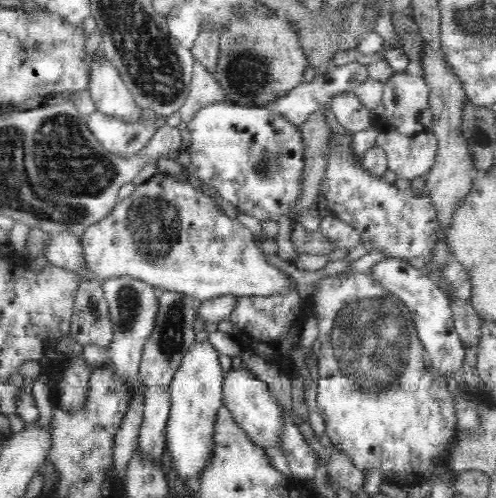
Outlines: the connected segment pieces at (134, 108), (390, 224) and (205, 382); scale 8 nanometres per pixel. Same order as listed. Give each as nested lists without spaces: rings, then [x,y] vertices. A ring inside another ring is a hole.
[[[109,60],[95,63],[91,67],[91,82],[87,94],[94,101],[97,110],[108,116],[124,122],[136,122],[142,117],[132,93]]]
[[[332,133],[330,136],[330,148],[328,166],[324,170],[322,182],[320,184],[320,196],[325,199],[328,206],[328,212],[338,219],[352,225],[354,229],[360,232],[360,243],[370,243],[371,250],[383,251],[388,257],[410,259],[412,256],[430,257],[433,248],[437,243],[439,231],[439,222],[437,212],[434,208],[432,199],[428,194],[416,195],[410,188],[406,190],[398,189],[394,183],[386,182],[384,178],[372,176],[371,172],[363,167],[357,152],[352,147],[352,135],[339,135]]]
[[[208,341],[192,344],[169,386],[170,415],[165,442],[172,456],[172,467],[184,482],[197,477],[213,451],[213,429],[217,411],[223,404],[223,382],[224,372],[214,346]]]

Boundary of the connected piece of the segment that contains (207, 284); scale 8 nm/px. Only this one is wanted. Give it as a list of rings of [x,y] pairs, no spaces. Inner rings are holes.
[[[163,171],[136,185],[134,192],[117,202],[100,222],[89,226],[80,236],[86,267],[92,269],[94,280],[103,282],[108,277],[133,276],[151,284],[157,290],[167,289],[207,301],[232,294],[239,297],[277,296],[290,291],[292,280],[282,270],[269,264],[263,257],[255,236],[238,219],[221,212],[216,200],[204,188],[181,183]]]

